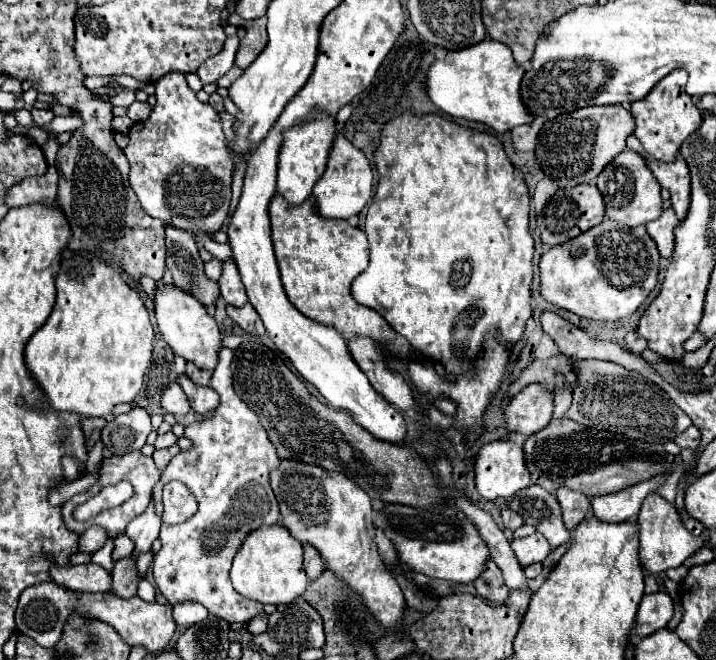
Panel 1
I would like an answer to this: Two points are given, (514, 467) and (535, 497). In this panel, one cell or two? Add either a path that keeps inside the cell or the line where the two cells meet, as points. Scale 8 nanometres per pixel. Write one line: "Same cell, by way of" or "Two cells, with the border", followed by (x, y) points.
Two cells, with the border (507, 501), (508, 499), (511, 499), (513, 496), (515, 496), (517, 492), (523, 491), (523, 488), (528, 488), (529, 486), (532, 486), (532, 483)

